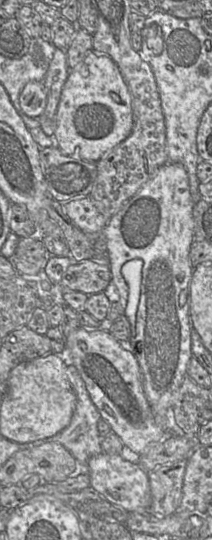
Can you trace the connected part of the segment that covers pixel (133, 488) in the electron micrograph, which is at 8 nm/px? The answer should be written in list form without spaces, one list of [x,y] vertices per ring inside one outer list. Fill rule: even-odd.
[[[101,452],[91,457],[86,467],[92,488],[108,502],[127,512],[148,512],[152,501],[148,473],[138,464],[123,459],[120,454]]]

